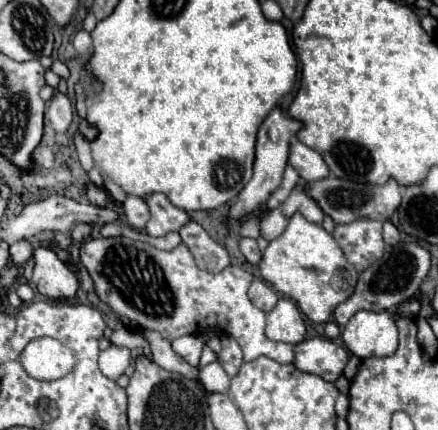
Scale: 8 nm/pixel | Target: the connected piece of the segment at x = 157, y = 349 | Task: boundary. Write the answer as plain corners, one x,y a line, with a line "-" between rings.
142,331
142,335
146,337
146,341
152,347
152,355
154,355
154,363
158,363
162,369
172,371
172,373
180,373
182,377
188,379
196,379
200,385
200,377
198,377
198,367
186,363
178,353
172,351
170,343
156,331

